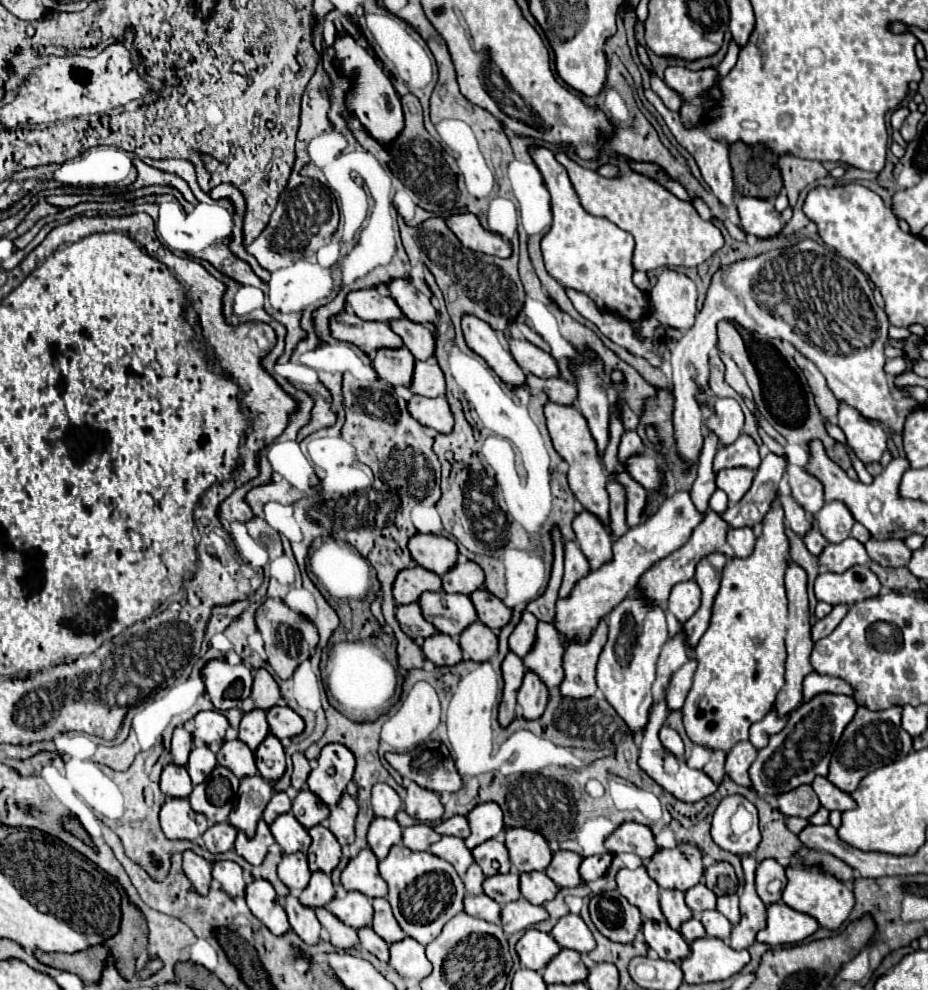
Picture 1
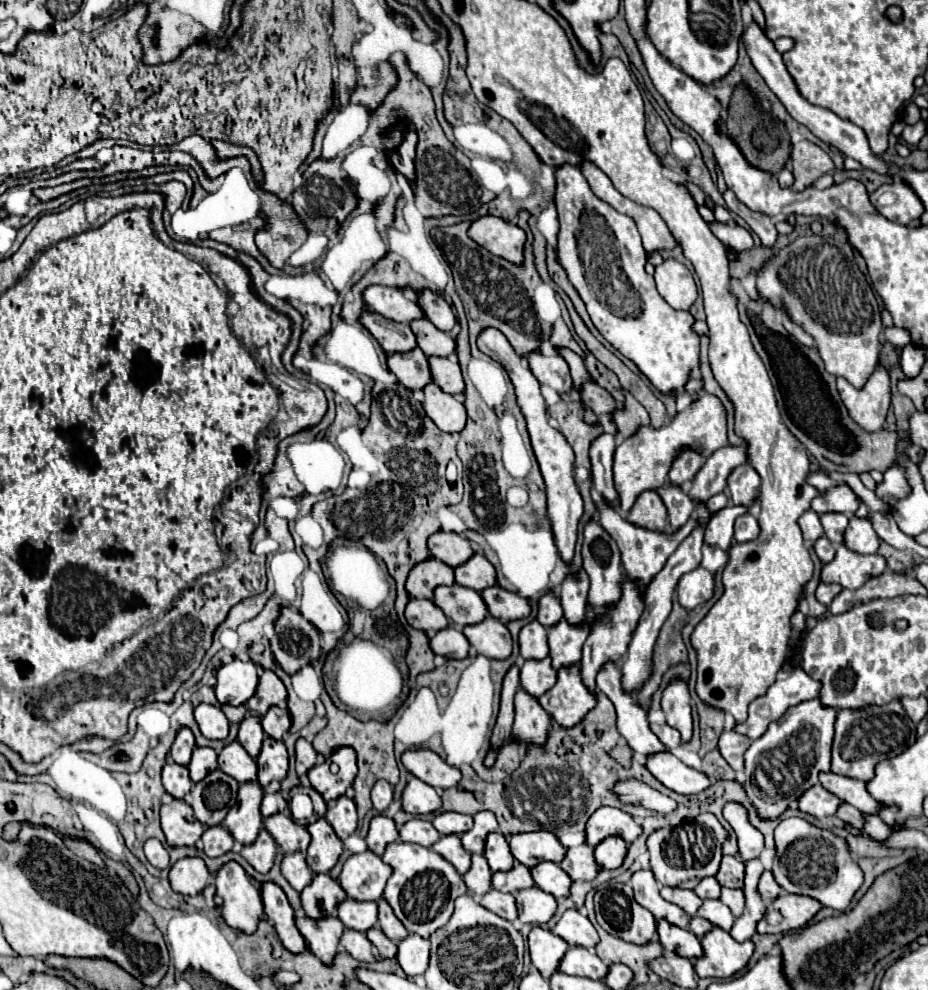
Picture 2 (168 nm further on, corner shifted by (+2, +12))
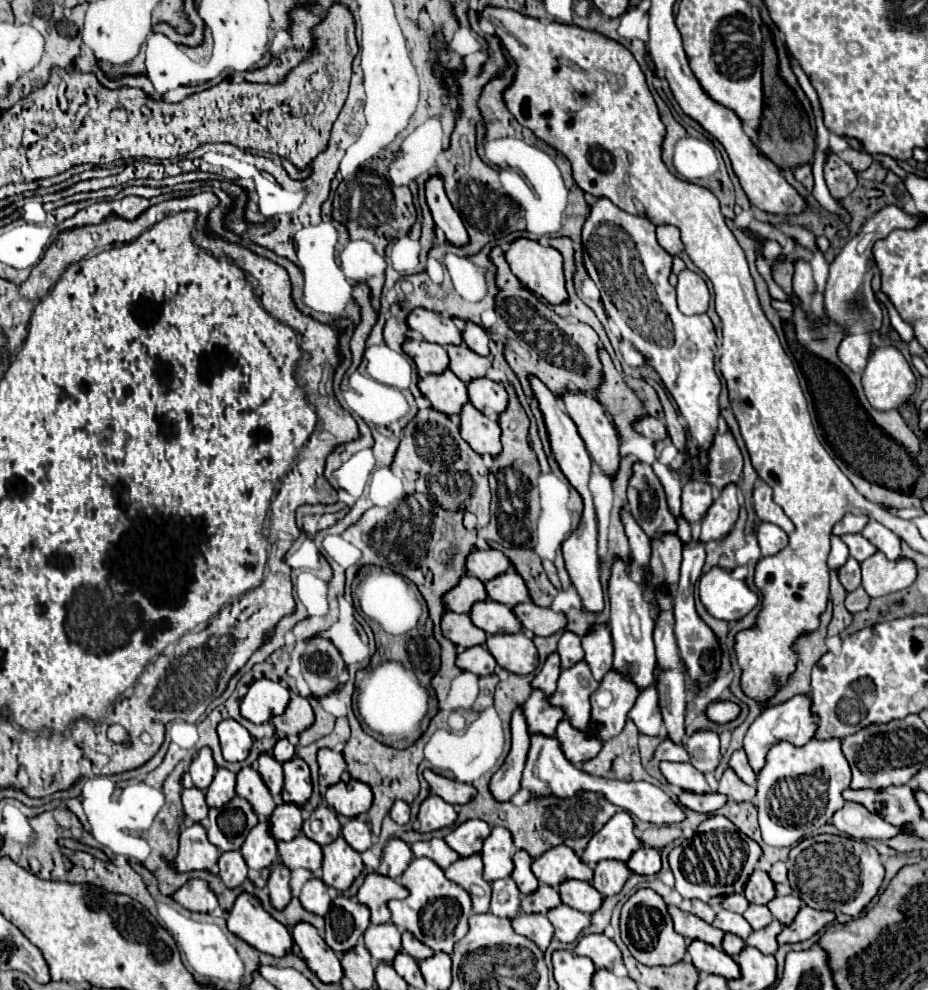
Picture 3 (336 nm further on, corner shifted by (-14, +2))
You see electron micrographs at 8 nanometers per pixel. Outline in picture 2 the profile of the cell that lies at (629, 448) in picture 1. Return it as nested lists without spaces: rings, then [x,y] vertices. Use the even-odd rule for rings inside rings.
[[[699,391],[696,395],[679,393],[676,396],[676,418],[658,430],[650,426],[642,426],[634,436],[626,438],[620,446],[616,446],[614,454],[614,486],[620,494],[620,512],[626,516],[636,502],[636,496],[646,490],[658,490],[666,486],[668,472],[676,460],[676,456],[684,448],[692,448],[700,452],[702,458],[712,456],[718,448],[728,444],[726,438],[726,412],[720,400],[706,391]]]

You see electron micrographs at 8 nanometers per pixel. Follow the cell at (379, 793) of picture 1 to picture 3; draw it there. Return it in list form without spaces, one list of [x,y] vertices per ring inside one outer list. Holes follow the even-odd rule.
[[[396,800],[392,810],[390,810],[390,818],[396,824],[408,824],[408,820],[410,820],[410,806],[404,800]]]

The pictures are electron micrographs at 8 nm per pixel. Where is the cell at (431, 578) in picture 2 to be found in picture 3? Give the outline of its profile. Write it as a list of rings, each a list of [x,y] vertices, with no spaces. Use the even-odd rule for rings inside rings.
[[[464,574],[458,584],[442,594],[442,604],[450,612],[468,612],[474,602],[486,600],[486,590],[484,584],[478,578],[472,578],[470,574]]]

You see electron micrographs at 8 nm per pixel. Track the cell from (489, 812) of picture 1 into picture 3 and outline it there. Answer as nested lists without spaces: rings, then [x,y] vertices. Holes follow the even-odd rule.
[[[502,826],[492,828],[492,832],[484,840],[484,848],[480,852],[482,862],[484,862],[484,878],[488,882],[494,882],[496,878],[510,876],[514,852],[516,852],[516,846],[512,842],[512,834]]]

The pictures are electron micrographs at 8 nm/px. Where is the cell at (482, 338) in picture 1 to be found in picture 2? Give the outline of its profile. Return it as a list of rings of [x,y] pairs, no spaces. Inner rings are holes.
[[[486,328],[478,336],[478,348],[484,354],[488,354],[492,360],[502,364],[506,368],[512,384],[514,384],[516,402],[518,402],[518,406],[520,406],[520,410],[526,418],[532,448],[534,448],[536,460],[540,464],[544,482],[546,482],[546,492],[548,492],[548,514],[546,516],[548,516],[548,522],[550,522],[550,528],[552,528],[552,534],[554,534],[554,540],[556,540],[558,554],[564,560],[564,564],[570,566],[572,558],[574,558],[576,538],[578,538],[578,522],[584,514],[582,496],[580,496],[578,486],[574,482],[574,452],[572,452],[570,444],[566,442],[566,438],[554,426],[550,426],[550,416],[548,416],[548,410],[546,410],[546,404],[544,404],[544,396],[540,392],[540,382],[530,372],[530,366],[528,366],[526,358],[522,358],[514,352],[514,348],[506,340],[506,336],[496,328]]]

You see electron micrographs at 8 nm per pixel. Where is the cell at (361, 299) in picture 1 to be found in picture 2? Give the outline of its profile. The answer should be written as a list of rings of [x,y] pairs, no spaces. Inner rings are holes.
[[[370,286],[364,292],[364,300],[372,310],[376,310],[378,314],[382,314],[382,316],[386,316],[386,318],[390,318],[394,322],[410,324],[412,320],[424,318],[424,312],[418,306],[418,302],[408,298],[398,288]]]

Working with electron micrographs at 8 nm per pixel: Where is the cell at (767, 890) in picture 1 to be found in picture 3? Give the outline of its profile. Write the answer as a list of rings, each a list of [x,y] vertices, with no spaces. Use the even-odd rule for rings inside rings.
[[[776,896],[776,898],[772,898],[768,902],[768,908],[774,914],[774,918],[778,918],[786,926],[798,914],[798,910],[800,910],[800,898],[796,898],[796,896]]]

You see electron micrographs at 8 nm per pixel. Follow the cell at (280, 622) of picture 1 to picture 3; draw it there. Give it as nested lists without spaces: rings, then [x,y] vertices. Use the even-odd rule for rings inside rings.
[[[314,636],[300,656],[302,676],[314,696],[324,696],[338,686],[338,676],[344,670],[344,660],[338,648],[322,636]]]

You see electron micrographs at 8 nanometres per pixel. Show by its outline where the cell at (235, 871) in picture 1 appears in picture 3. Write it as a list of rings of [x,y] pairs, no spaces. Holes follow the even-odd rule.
[[[242,892],[236,898],[234,906],[226,916],[226,922],[232,934],[264,954],[280,956],[292,948],[290,930],[274,920],[264,910],[262,902],[248,892]]]

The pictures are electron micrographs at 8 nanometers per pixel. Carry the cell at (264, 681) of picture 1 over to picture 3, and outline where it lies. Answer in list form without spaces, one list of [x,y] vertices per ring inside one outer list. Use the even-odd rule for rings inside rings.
[[[294,696],[286,706],[284,714],[272,718],[272,724],[280,732],[280,736],[298,736],[312,722],[314,722],[312,706],[302,696]]]

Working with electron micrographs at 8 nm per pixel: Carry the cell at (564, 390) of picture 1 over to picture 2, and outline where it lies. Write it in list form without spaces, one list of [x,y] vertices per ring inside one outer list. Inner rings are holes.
[[[584,382],[582,402],[586,406],[590,406],[596,414],[614,414],[618,408],[621,408],[618,402],[610,396],[610,392],[606,392],[604,388],[600,388],[594,382]]]

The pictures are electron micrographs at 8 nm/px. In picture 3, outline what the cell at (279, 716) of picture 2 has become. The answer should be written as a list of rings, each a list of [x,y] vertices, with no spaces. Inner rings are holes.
[[[278,738],[276,746],[274,746],[274,758],[276,758],[278,762],[286,762],[286,760],[290,760],[294,754],[296,754],[296,750],[294,750],[294,746],[288,742],[288,738]]]

